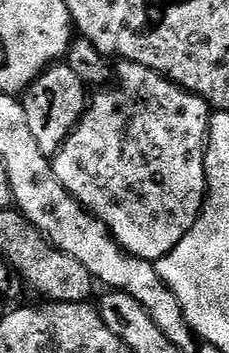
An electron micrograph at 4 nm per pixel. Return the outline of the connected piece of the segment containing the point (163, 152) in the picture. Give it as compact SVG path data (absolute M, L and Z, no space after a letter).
M119 61L116 66L116 81L99 89L95 94L98 95L95 98L93 95L89 99L86 114L78 122L78 127L66 137L66 143L52 156L56 180L60 180L64 188L68 188L71 196L85 210L95 214L110 229L111 234L126 253L134 258L143 258L145 262L156 264L161 258L168 256L168 252L172 252L172 248L176 248L176 244L180 244L180 240L184 240L188 232L192 232L196 220L202 215L202 206L206 203L206 141L210 135L212 107L200 95L188 92L183 86L177 86L172 80L168 80L162 74L157 74L152 68L144 68L135 62Z

